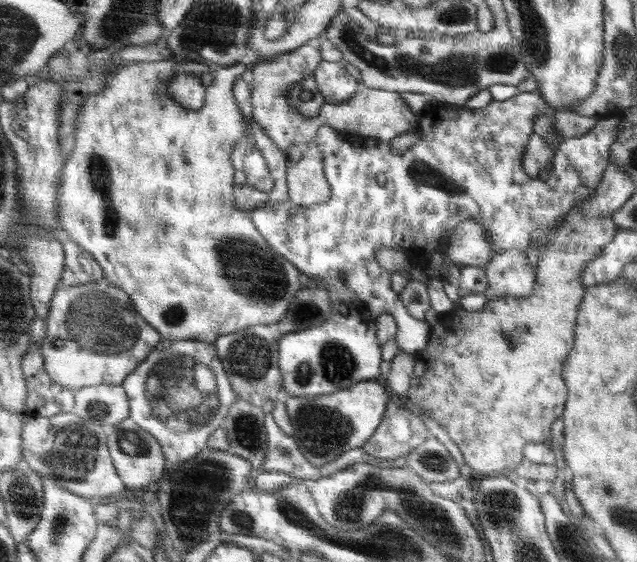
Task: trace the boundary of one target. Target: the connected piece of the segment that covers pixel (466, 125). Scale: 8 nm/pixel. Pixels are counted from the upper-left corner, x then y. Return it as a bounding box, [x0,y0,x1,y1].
[233,84,621,398]

